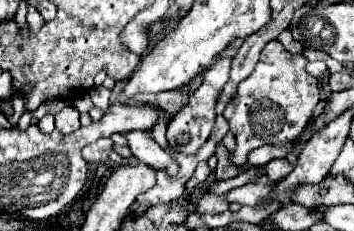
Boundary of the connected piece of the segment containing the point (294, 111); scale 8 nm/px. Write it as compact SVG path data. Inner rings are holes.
M271 40L265 46L253 74L239 84L237 94L223 112L237 138L237 148L231 152L233 164L243 166L253 148L275 142L293 142L303 134L319 102L317 78L307 74L305 66L307 58L303 54L287 52L279 40ZM259 136L265 136L265 140Z

